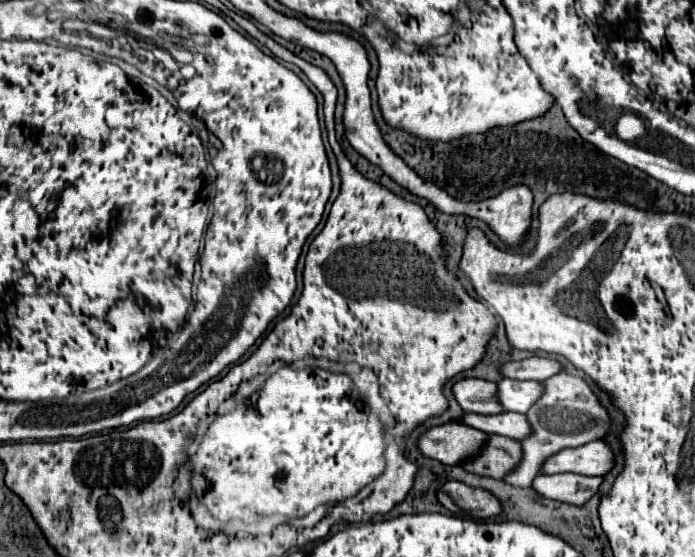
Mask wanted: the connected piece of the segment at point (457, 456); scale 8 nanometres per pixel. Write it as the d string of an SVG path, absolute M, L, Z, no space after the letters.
M446 422L446 424L432 426L426 432L422 432L416 446L426 458L440 460L442 464L460 464L464 458L470 458L470 456L478 454L482 444L486 442L486 438L488 438L488 434L484 434L484 432L476 430L476 428L470 428L470 426L462 424L462 422Z

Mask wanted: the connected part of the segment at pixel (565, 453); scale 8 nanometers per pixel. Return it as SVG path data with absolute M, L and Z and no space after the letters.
M596 440L578 448L564 448L542 464L542 474L578 472L584 476L604 476L612 468L612 450L606 442Z

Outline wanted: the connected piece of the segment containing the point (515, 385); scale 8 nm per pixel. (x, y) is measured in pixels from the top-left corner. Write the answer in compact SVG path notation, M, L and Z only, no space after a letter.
M504 378L500 382L496 382L498 386L498 402L502 404L504 410L512 410L512 412L526 412L536 398L542 396L542 386L540 382L522 382L522 380L510 380Z

